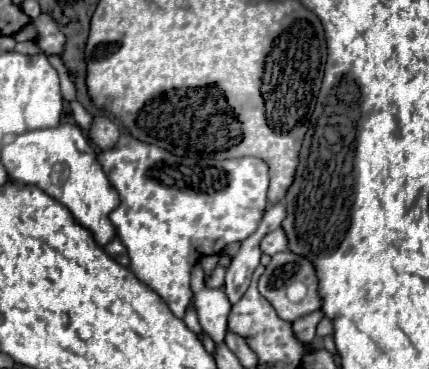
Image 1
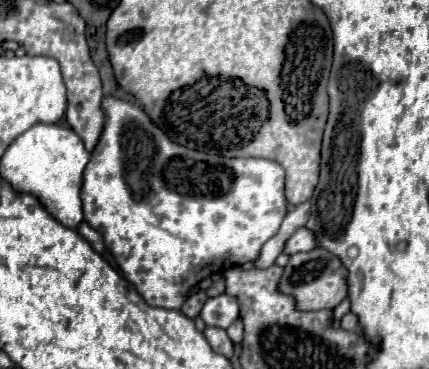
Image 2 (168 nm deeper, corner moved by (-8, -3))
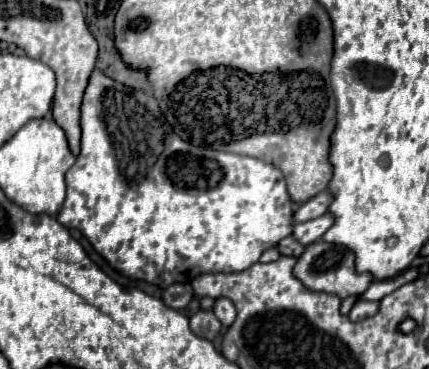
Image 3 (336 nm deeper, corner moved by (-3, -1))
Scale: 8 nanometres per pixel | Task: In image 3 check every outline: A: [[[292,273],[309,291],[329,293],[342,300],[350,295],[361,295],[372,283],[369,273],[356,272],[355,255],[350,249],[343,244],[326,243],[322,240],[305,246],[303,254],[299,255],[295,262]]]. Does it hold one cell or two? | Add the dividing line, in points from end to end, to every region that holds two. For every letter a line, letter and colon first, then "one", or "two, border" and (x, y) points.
A: one

